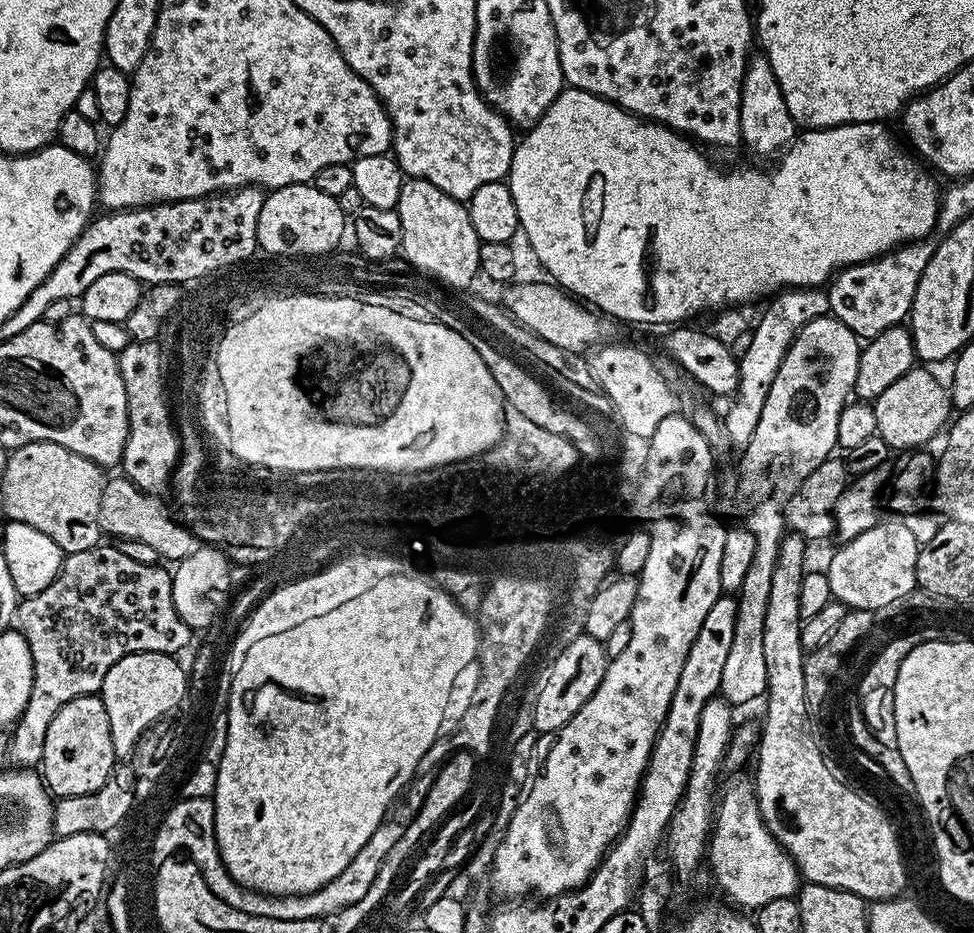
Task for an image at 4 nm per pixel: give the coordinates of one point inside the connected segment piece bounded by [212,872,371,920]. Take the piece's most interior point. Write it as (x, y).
(336, 895)

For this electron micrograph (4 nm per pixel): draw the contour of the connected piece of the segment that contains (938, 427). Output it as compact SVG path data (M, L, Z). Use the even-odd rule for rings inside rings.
M913 366L906 374L902 374L902 378L898 378L898 382L893 382L887 390L882 390L882 394L878 394L878 398L872 404L874 410L874 418L876 419L876 435L882 438L882 442L888 444L889 449L908 448L907 450L920 450L935 438L936 435L945 431L946 425L949 423L950 415L953 411L952 398L949 389L935 376L932 372L920 368L924 366Z

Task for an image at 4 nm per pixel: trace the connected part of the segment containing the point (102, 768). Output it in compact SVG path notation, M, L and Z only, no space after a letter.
M99 695L74 698L74 702L66 702L66 706L62 706L58 714L54 714L54 722L50 722L50 730L46 730L46 746L42 761L42 779L53 797L85 796L98 790L114 775L116 763L118 757L110 736L110 718L106 716L106 706Z

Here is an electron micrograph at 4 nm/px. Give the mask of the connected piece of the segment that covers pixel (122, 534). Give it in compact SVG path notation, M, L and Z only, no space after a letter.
M109 479L104 485L103 527L107 531L109 528L118 538L138 540L154 546L154 550L158 550L158 554L165 561L185 560L198 544L191 527L180 520L168 520L168 508L159 500L159 495L145 491L130 479L119 479Z

